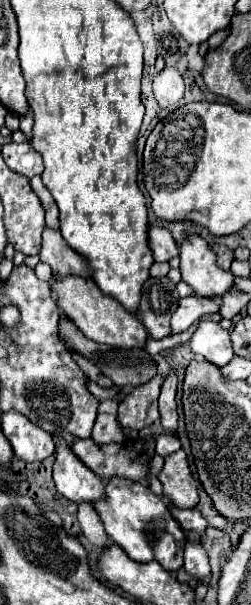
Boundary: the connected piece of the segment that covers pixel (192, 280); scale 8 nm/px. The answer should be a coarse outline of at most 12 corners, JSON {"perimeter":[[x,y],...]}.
{"perimeter":[[199,235],[181,245],[181,281],[199,297],[223,297],[233,273]]}

